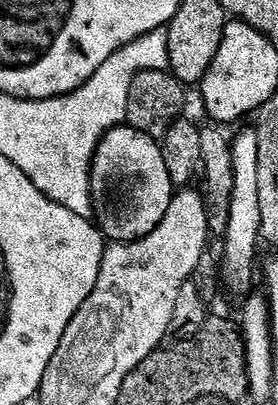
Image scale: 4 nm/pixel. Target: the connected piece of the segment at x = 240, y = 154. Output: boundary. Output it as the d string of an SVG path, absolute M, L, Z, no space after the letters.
M248 128L248 130L242 131L237 137L235 135L231 141L232 199L230 200L230 212L228 213L228 227L222 239L222 245L224 245L224 286L232 294L248 296L253 293L252 277L258 274L258 266L256 270L256 245L261 245L262 242L260 233L262 208L258 204L258 136L255 129Z

